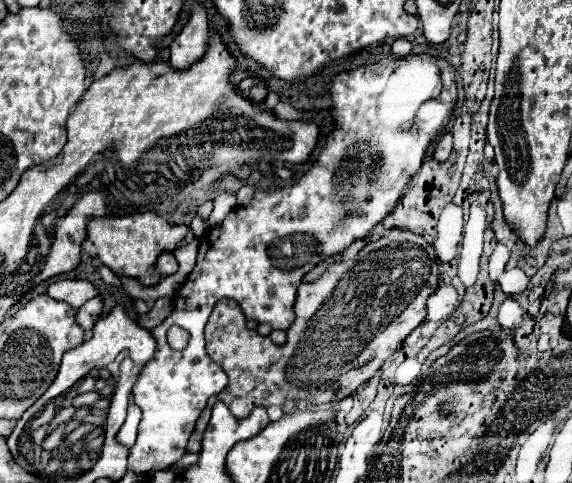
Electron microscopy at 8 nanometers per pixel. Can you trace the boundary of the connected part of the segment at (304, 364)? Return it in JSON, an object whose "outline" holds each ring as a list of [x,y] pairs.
{"outline":[[[392,229],[386,237],[366,245],[352,261],[336,261],[318,281],[302,283],[298,287],[294,305],[296,319],[286,331],[284,345],[276,345],[270,337],[260,337],[256,331],[250,331],[238,303],[234,299],[220,299],[206,323],[206,351],[228,375],[228,385],[218,395],[218,401],[222,401],[238,419],[248,417],[256,405],[284,405],[286,399],[304,399],[308,403],[322,401],[322,395],[338,381],[340,375],[348,369],[360,367],[378,353],[384,359],[392,357],[408,333],[424,321],[426,301],[438,287],[438,267],[436,251],[422,235]]]}

